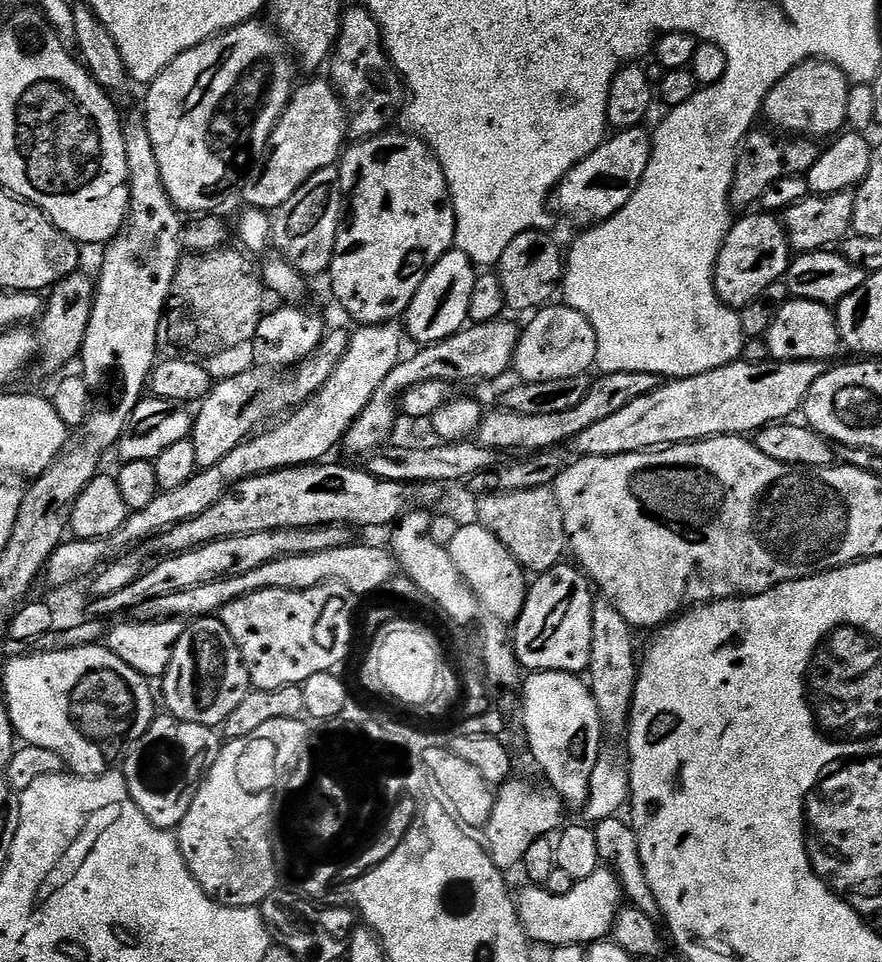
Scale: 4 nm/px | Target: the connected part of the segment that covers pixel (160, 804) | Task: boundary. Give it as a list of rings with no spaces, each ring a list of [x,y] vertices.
[[[163,714],[140,737],[136,744],[129,743],[128,757],[122,771],[128,784],[128,792],[146,818],[155,828],[175,830],[190,810],[204,775],[218,758],[222,736],[215,728],[180,720],[171,714]]]

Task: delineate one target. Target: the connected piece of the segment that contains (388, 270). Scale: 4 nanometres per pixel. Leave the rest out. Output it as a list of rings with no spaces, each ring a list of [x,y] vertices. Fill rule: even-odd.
[[[381,134],[361,139],[356,142],[352,149],[349,147],[343,153],[342,159],[338,164],[342,183],[347,189],[346,215],[341,219],[340,230],[336,233],[336,248],[332,252],[332,267],[330,269],[332,292],[336,295],[337,302],[357,320],[355,323],[360,326],[399,321],[407,313],[410,302],[414,298],[418,286],[422,286],[426,274],[446,253],[453,251],[456,242],[456,211],[452,209],[452,202],[448,194],[448,183],[444,177],[442,166],[436,160],[436,155],[430,151],[423,139],[413,138],[408,134],[403,134],[404,136],[392,135]]]

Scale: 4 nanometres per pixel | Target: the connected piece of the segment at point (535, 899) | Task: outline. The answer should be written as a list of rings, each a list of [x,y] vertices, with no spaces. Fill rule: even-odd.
[[[601,866],[594,875],[586,877],[585,880],[577,880],[570,894],[552,894],[544,886],[527,887],[518,892],[515,897],[516,909],[520,919],[524,921],[524,928],[528,932],[529,941],[536,943],[537,940],[538,943],[550,944],[549,946],[562,944],[591,946],[598,940],[611,937],[612,927],[616,924],[616,915],[620,913],[626,900],[623,884],[608,866]]]

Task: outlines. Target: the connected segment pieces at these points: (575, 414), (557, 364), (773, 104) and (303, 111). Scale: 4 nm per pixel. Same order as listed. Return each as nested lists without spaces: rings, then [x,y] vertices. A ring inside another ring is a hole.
[[[609,372],[597,375],[597,377],[592,380],[592,386],[586,394],[586,398],[582,398],[582,402],[578,402],[578,406],[570,406],[570,410],[561,410],[558,414],[518,414],[507,410],[499,410],[500,412],[489,411],[480,424],[479,443],[486,448],[497,450],[524,448],[520,450],[528,454],[541,450],[552,450],[557,446],[567,445],[575,436],[582,434],[582,430],[586,430],[586,426],[590,426],[594,422],[602,422],[602,418],[610,418],[610,414],[622,410],[622,406],[630,406],[630,402],[634,402],[634,398],[642,398],[646,394],[650,394],[655,388],[660,387],[662,383],[661,377],[646,374],[645,372]]]
[[[545,306],[539,309],[531,317],[533,320],[525,328],[522,328],[522,331],[519,333],[516,341],[514,372],[516,368],[517,374],[520,375],[519,379],[523,383],[554,382],[558,378],[574,378],[575,376],[583,376],[593,371],[596,363],[596,335],[594,334],[594,326],[590,326],[590,322],[585,316],[578,314],[578,310],[567,306],[559,306],[560,308],[552,307]]]
[[[807,60],[798,65],[786,78],[782,78],[770,90],[764,100],[763,119],[768,119],[773,129],[796,138],[835,137],[845,131],[846,102],[850,81],[844,71],[828,60]]]
[[[327,79],[324,80],[312,80],[305,88],[297,87],[287,108],[279,113],[277,120],[280,121],[268,140],[268,157],[264,160],[264,169],[261,172],[249,171],[243,177],[242,192],[244,188],[244,204],[247,207],[283,209],[284,203],[315,172],[331,168],[341,159],[342,149],[345,147],[344,132],[346,136],[350,120],[339,91]]]

